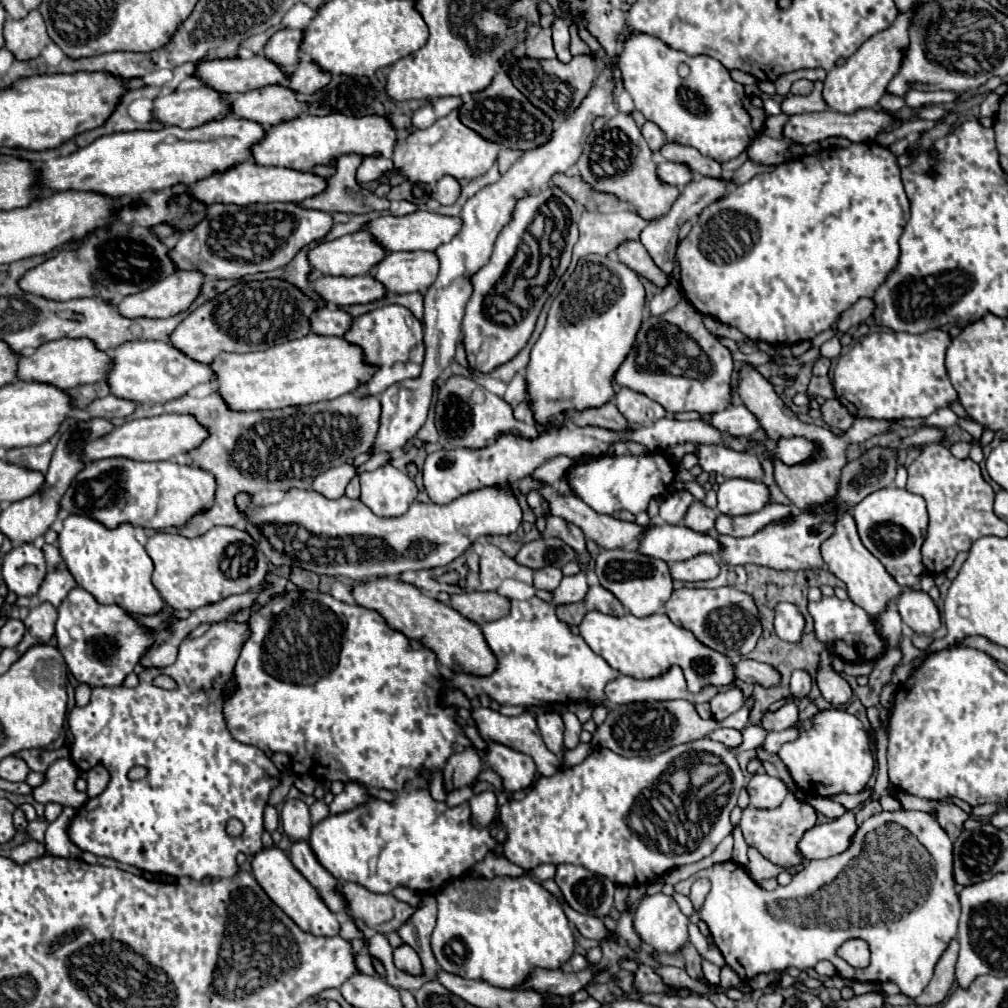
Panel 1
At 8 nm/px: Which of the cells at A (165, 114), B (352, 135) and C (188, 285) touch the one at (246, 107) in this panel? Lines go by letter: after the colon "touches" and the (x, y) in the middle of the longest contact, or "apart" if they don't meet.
A: touches (229, 105)
B: touches (283, 120)
C: apart

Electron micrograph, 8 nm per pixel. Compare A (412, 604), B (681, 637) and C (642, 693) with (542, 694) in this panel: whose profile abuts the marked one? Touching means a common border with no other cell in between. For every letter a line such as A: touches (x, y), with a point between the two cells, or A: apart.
A: touches (493, 655)
B: touches (597, 654)
C: touches (605, 692)

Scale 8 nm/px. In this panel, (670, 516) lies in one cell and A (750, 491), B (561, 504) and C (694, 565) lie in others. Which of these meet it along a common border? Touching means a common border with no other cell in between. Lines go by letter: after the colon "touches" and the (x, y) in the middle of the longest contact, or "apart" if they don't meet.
A: apart
B: apart
C: apart

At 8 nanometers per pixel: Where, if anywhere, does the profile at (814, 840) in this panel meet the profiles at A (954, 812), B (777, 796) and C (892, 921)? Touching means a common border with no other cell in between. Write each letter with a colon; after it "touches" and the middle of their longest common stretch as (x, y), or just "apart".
A: apart
B: apart
C: touches (838, 853)

